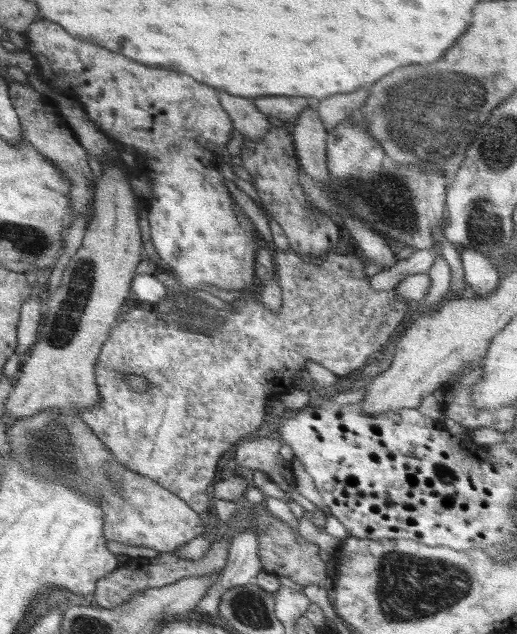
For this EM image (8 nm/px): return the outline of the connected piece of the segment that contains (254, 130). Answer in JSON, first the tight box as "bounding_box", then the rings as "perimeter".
{"bounding_box":[217,88,272,141],"perimeter":[[[222,88],[217,91],[222,107],[230,113],[231,120],[234,120],[235,130],[239,130],[246,141],[261,141],[272,128],[267,116],[248,98],[229,94]]]}

